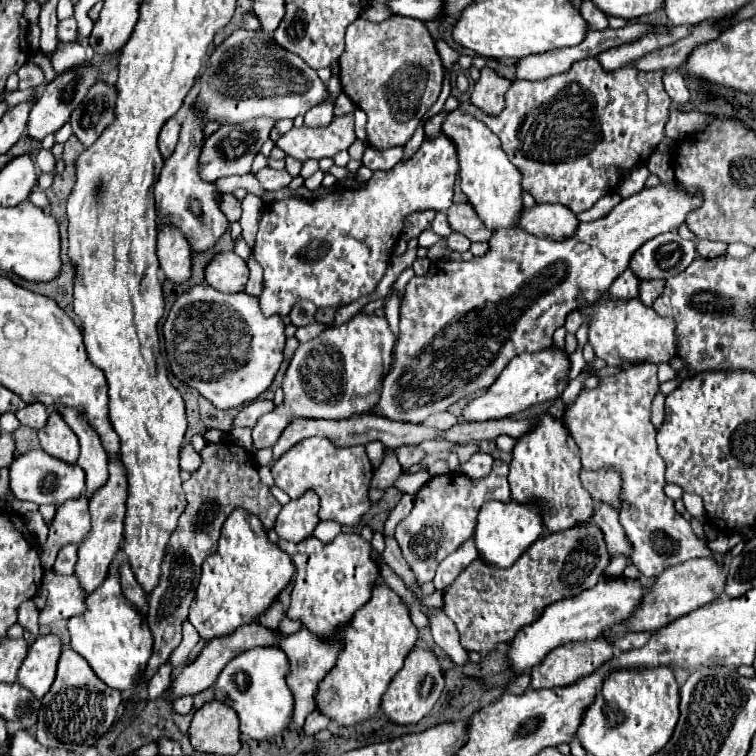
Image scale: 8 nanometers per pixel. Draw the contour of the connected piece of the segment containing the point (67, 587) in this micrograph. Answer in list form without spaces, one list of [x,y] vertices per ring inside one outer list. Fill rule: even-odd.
[[[52,570],[44,574],[44,586],[48,590],[46,608],[40,612],[40,624],[52,624],[58,620],[68,620],[84,610],[84,592],[78,578],[58,576]]]

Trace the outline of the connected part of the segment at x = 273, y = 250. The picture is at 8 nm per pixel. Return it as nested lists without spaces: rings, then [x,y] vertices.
[[[440,132],[436,138],[424,138],[414,156],[398,162],[392,170],[376,170],[360,190],[336,188],[330,194],[314,200],[272,202],[262,214],[260,230],[252,248],[258,264],[264,268],[264,290],[258,298],[262,312],[266,316],[286,316],[290,314],[292,306],[302,300],[310,300],[318,308],[338,310],[362,296],[370,296],[386,274],[390,252],[404,230],[404,220],[412,212],[430,208],[446,212],[448,206],[452,206],[458,168],[456,144],[444,132]]]

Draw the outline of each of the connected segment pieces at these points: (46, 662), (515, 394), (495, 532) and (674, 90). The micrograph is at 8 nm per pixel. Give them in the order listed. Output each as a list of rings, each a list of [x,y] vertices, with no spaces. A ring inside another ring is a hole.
[[[40,636],[30,648],[28,656],[18,670],[18,682],[28,688],[38,700],[46,696],[46,692],[52,688],[52,682],[56,678],[56,664],[62,652],[62,644],[58,636]]]
[[[550,346],[550,348],[534,352],[534,354],[520,354],[518,358],[510,360],[510,364],[502,370],[498,380],[494,382],[494,386],[490,386],[490,390],[486,394],[478,394],[470,400],[470,404],[464,408],[462,418],[466,422],[506,418],[532,404],[560,398],[560,394],[566,390],[566,386],[570,382],[568,380],[570,368],[572,368],[572,362],[570,362],[570,354],[566,352],[566,348]]]
[[[486,502],[478,514],[478,524],[474,530],[476,548],[480,558],[488,564],[498,568],[510,568],[520,554],[526,552],[530,544],[534,544],[544,534],[544,520],[542,520],[542,506],[536,502]]]
[[[676,70],[666,72],[664,74],[664,86],[666,86],[666,92],[668,92],[668,96],[672,98],[674,104],[682,106],[682,104],[686,104],[690,100],[690,90],[686,88],[684,78],[682,78],[680,72],[676,72]]]

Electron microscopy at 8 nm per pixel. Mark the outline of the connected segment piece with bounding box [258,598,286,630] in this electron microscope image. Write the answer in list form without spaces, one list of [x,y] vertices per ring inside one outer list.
[[[276,598],[276,600],[270,604],[270,608],[264,610],[264,614],[258,616],[258,622],[260,622],[262,626],[270,626],[270,628],[274,630],[274,628],[278,628],[278,624],[280,624],[280,620],[282,620],[284,616],[286,616],[286,610],[282,608],[280,598]]]

